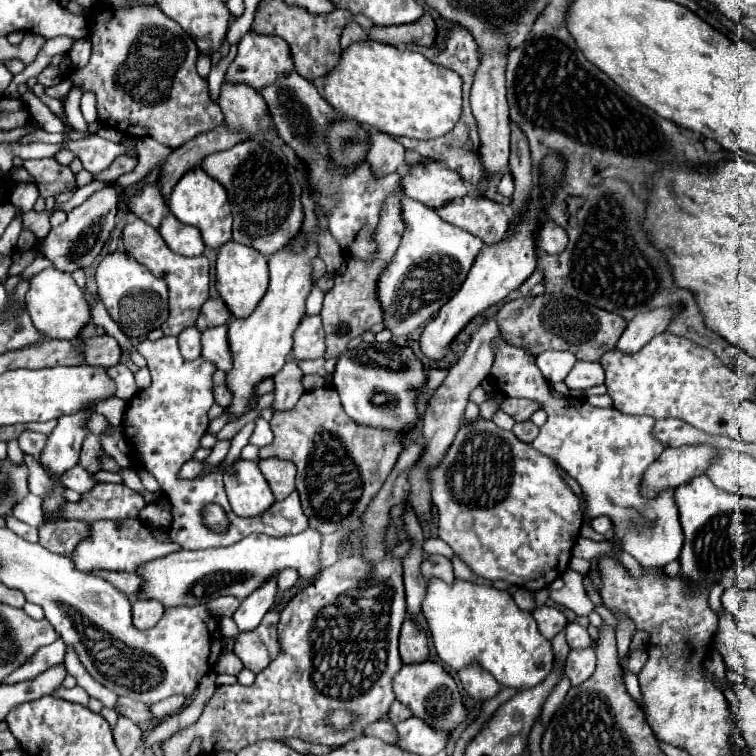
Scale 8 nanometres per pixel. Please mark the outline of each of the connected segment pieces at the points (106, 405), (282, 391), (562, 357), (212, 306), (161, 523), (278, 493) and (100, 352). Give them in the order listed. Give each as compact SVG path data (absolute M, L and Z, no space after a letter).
M108 398L106 402L96 404L96 412L102 414L110 422L110 426L116 428L124 420L124 406L126 406L126 402L122 402L120 398Z
M288 360L286 366L274 376L274 382L276 382L274 402L272 402L274 412L294 408L298 398L304 394L304 390L300 390L300 378L302 378L302 372L294 360Z
M548 350L544 354L538 354L536 360L538 360L538 366L548 382L562 382L566 378L566 374L572 370L572 366L576 364L574 354L556 352L556 350Z
M208 298L202 308L200 308L200 316L196 320L196 328L202 332L208 326L220 326L224 322L230 320L230 310L226 308L226 304L220 298Z
M152 502L140 512L142 520L154 522L160 530L168 530L172 524L172 512L170 512L170 502Z
M268 458L268 460L260 460L258 466L266 482L270 484L270 490L276 496L276 500L284 500L290 492L294 492L296 466L292 462L280 458L272 458L272 460Z
M104 334L104 336L92 338L92 342L84 344L84 356L86 356L86 364L106 370L120 362L122 350L112 336Z

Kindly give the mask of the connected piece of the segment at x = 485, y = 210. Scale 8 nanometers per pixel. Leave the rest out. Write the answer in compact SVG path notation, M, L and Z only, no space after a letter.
M464 196L460 202L436 208L436 214L444 222L482 238L486 244L500 242L508 232L508 212L502 204L488 198Z

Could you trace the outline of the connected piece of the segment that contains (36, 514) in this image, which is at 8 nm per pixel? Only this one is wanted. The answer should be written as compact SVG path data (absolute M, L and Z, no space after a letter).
M28 494L26 498L22 498L22 502L16 502L14 506L16 508L12 510L12 514L18 520L22 520L34 528L38 528L42 524L42 498Z

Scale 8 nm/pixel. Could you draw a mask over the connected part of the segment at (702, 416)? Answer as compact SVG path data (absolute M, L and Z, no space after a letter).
M668 332L658 334L632 356L610 350L602 356L600 364L606 372L606 388L614 400L614 408L622 414L680 418L708 434L724 434L734 410L748 398L744 380L724 366L710 350Z

